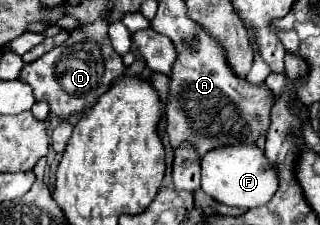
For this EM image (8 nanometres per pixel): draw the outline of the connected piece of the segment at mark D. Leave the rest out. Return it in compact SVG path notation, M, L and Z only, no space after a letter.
M109 16L101 18L103 20L95 20L93 24L79 26L69 34L69 38L61 46L55 46L51 52L43 54L33 64L25 64L21 70L19 78L33 88L35 100L47 100L51 112L61 118L69 118L71 114L83 112L109 90L115 78L125 72L121 56L113 50L107 34Z

